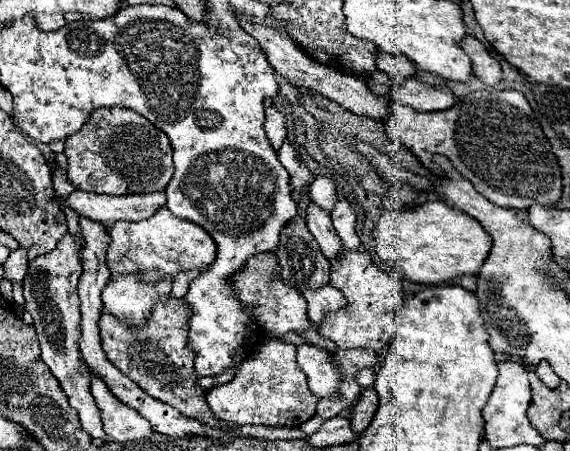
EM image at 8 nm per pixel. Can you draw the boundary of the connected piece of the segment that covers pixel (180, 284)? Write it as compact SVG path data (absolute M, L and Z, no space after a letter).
M186 271L186 273L180 273L174 283L172 283L172 291L170 291L170 297L184 297L186 291L188 291L188 285L190 281L194 279L194 275L198 275L200 271Z

